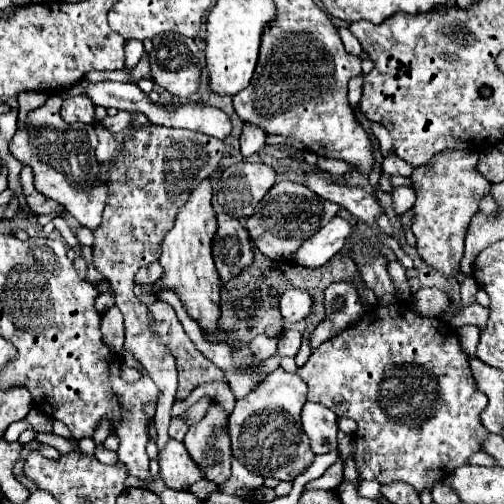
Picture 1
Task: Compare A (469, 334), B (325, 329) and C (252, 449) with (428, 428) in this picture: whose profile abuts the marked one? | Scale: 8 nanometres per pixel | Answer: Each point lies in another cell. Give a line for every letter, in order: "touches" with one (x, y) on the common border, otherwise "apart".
A: touches (460, 344)
B: touches (322, 343)
C: touches (304, 382)

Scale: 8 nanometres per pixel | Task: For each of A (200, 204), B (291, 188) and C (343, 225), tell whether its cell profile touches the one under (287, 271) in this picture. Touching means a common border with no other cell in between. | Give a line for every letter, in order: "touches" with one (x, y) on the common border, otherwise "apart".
A: touches (219, 315)
B: touches (265, 254)
C: touches (315, 266)

